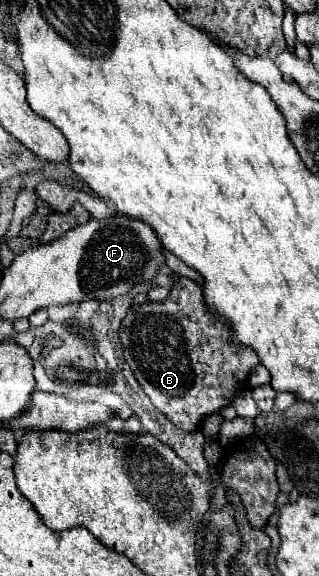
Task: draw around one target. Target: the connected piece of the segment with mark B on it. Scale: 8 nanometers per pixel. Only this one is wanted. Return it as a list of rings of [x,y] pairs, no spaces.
[[[185,276],[175,280],[171,294],[163,302],[133,306],[123,320],[119,338],[123,342],[125,360],[151,404],[181,430],[197,430],[205,416],[229,406],[235,392],[247,386],[249,372],[259,364],[257,352],[249,346],[233,342],[229,320],[219,314],[215,316],[203,302],[203,288]]]

